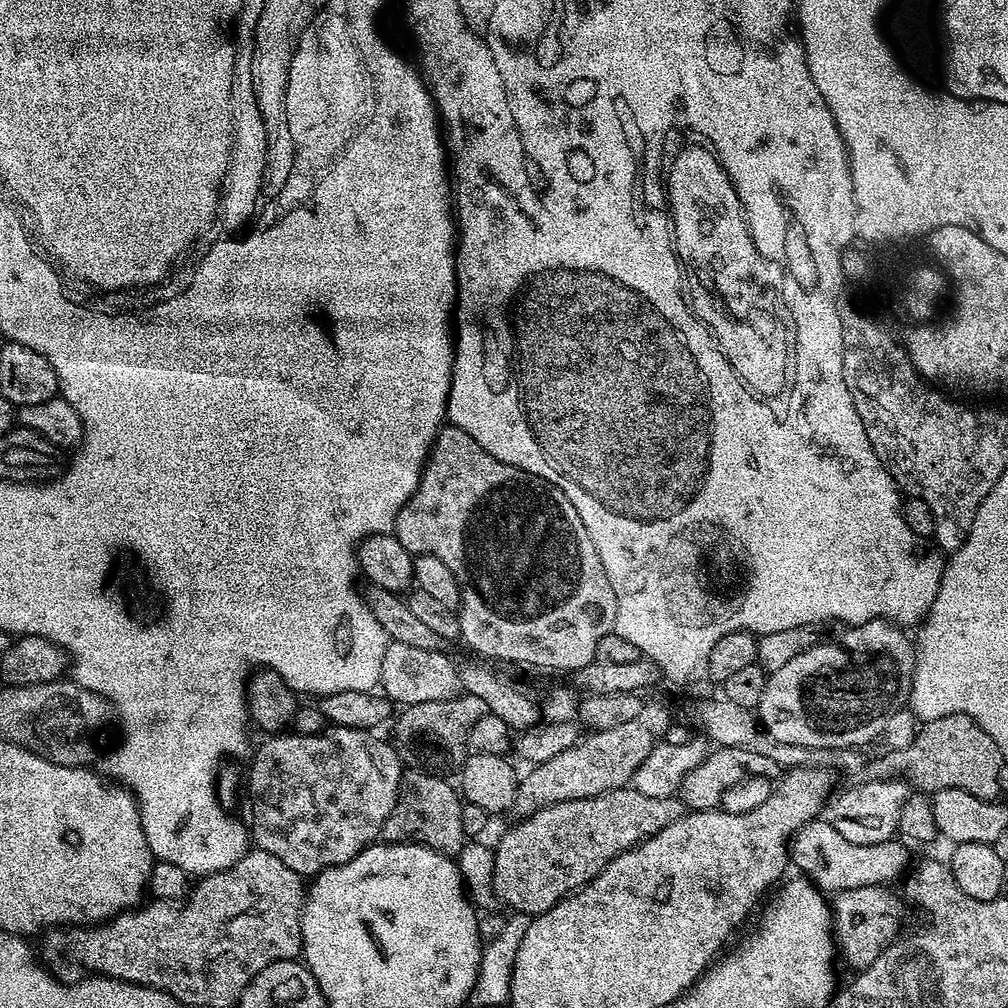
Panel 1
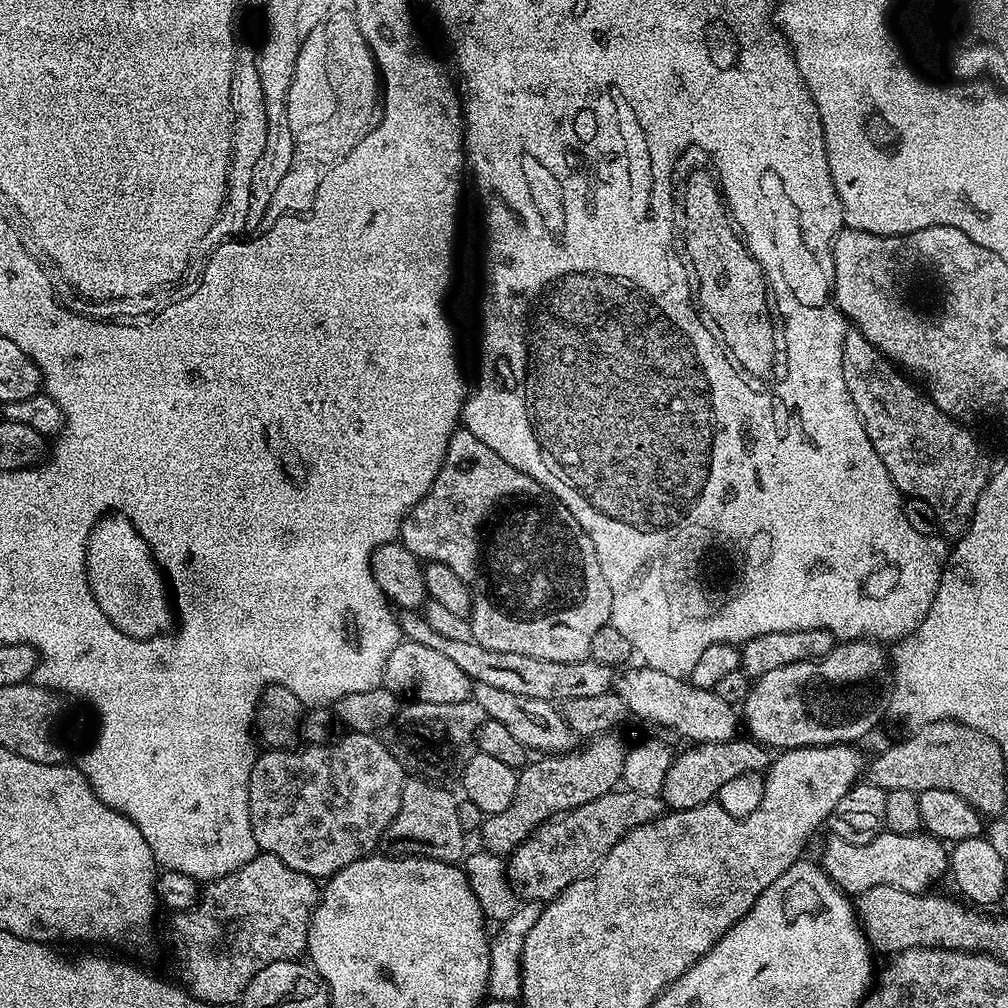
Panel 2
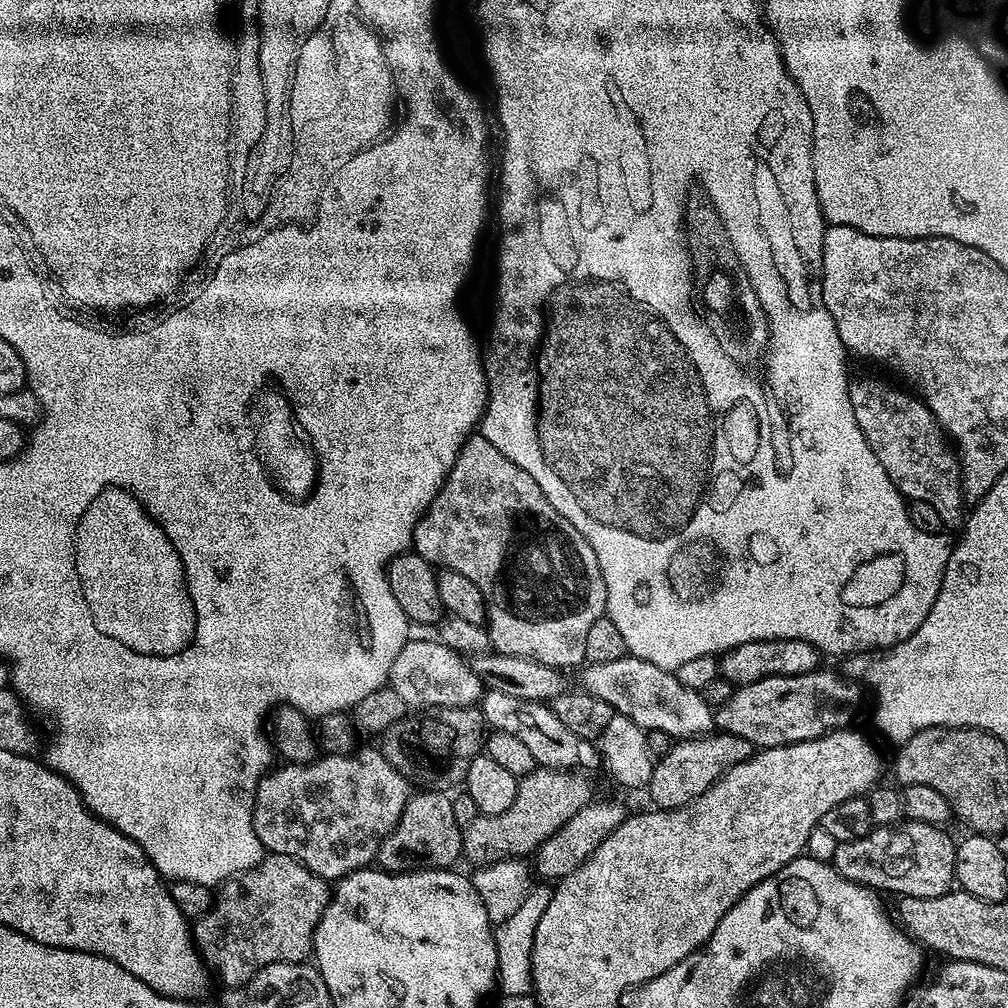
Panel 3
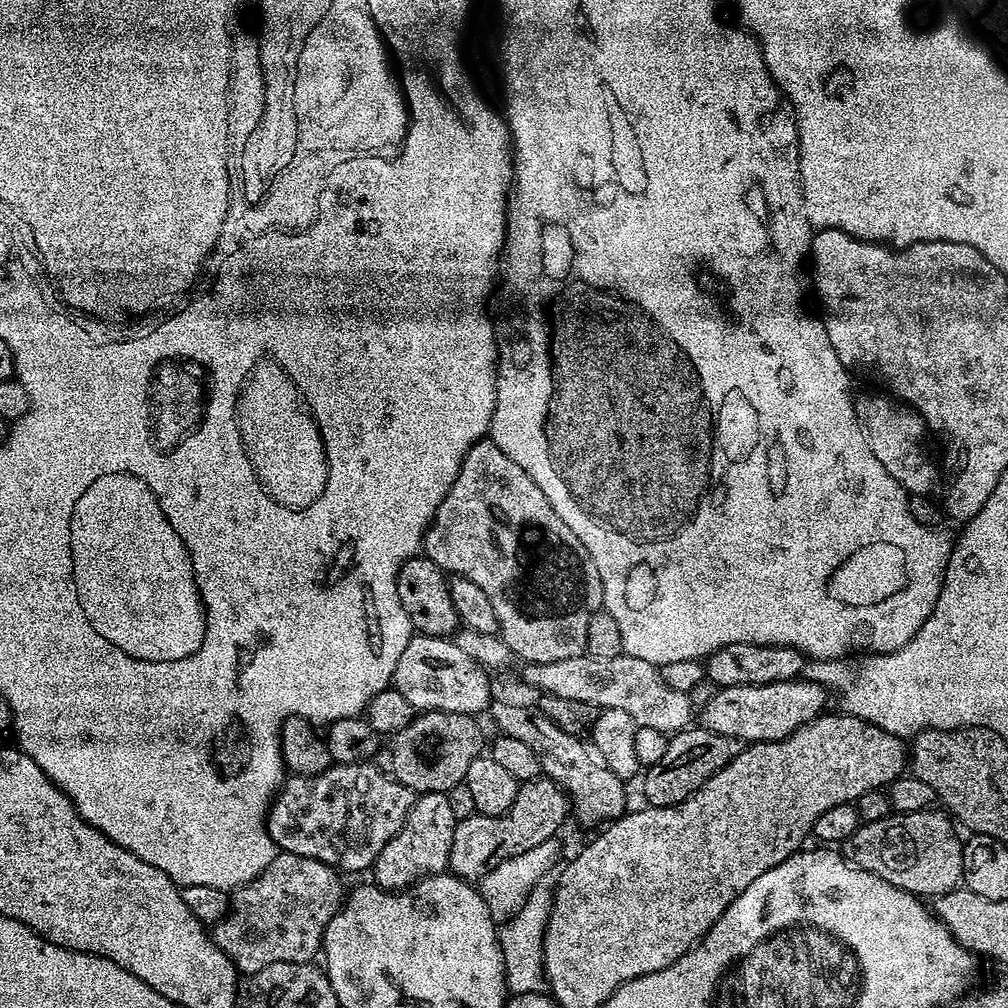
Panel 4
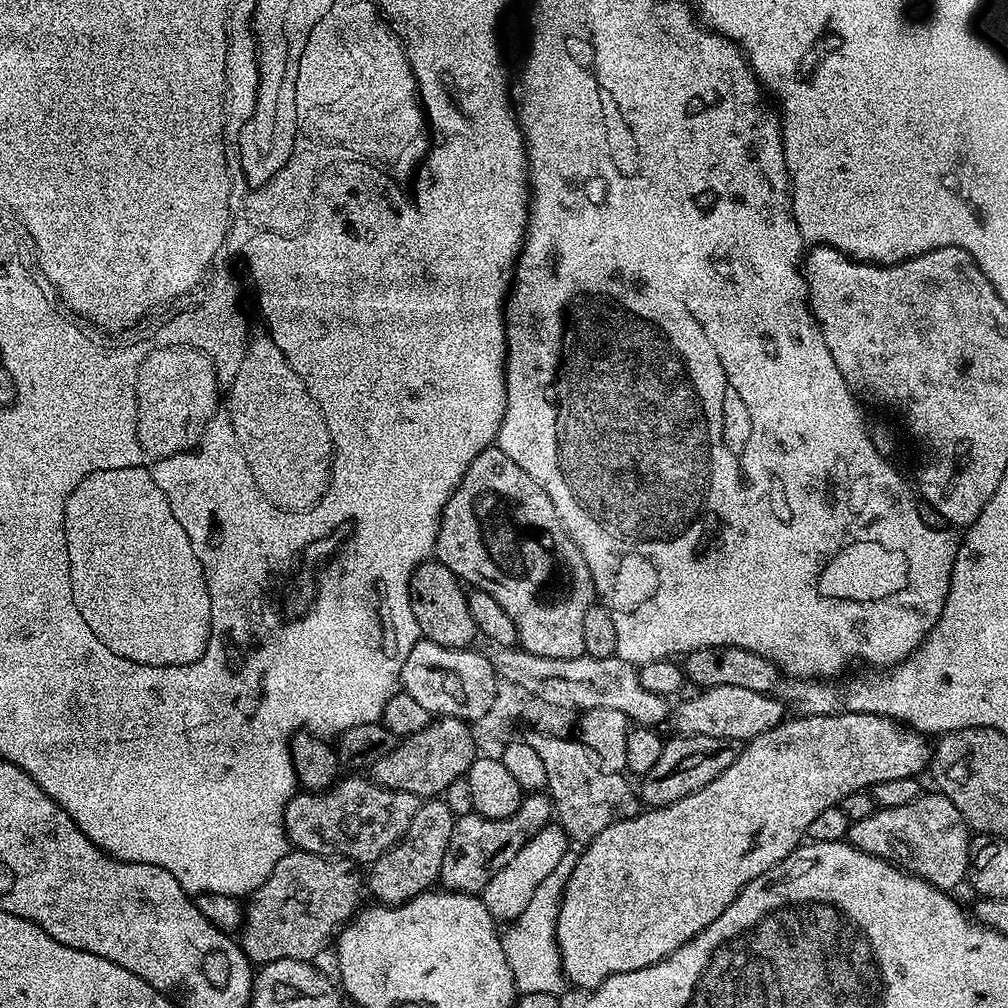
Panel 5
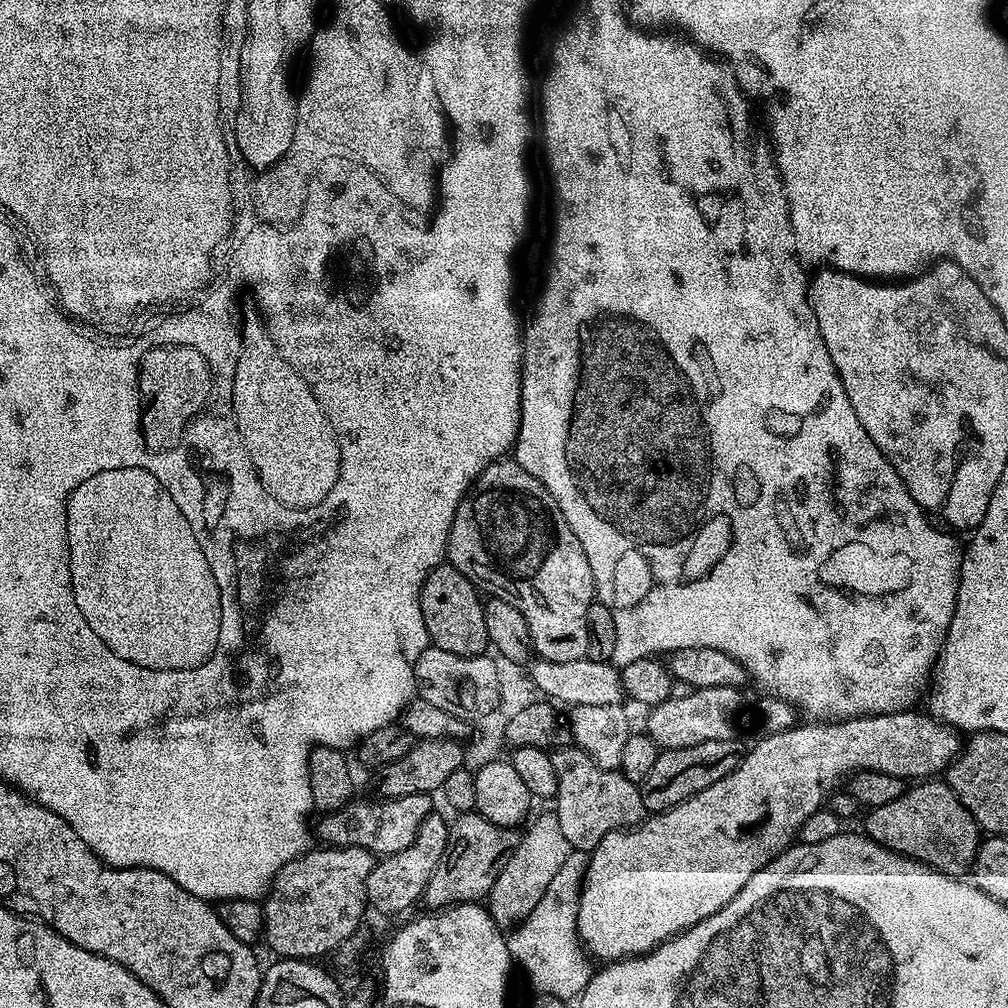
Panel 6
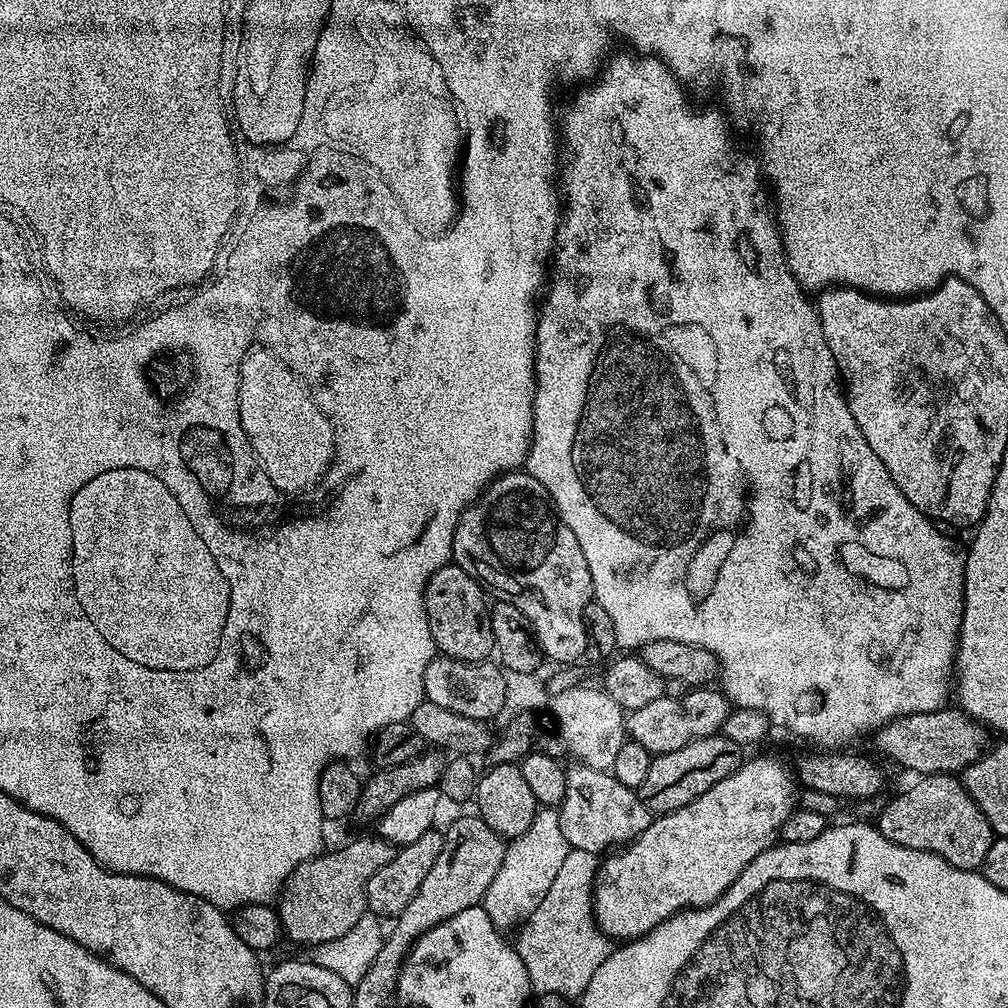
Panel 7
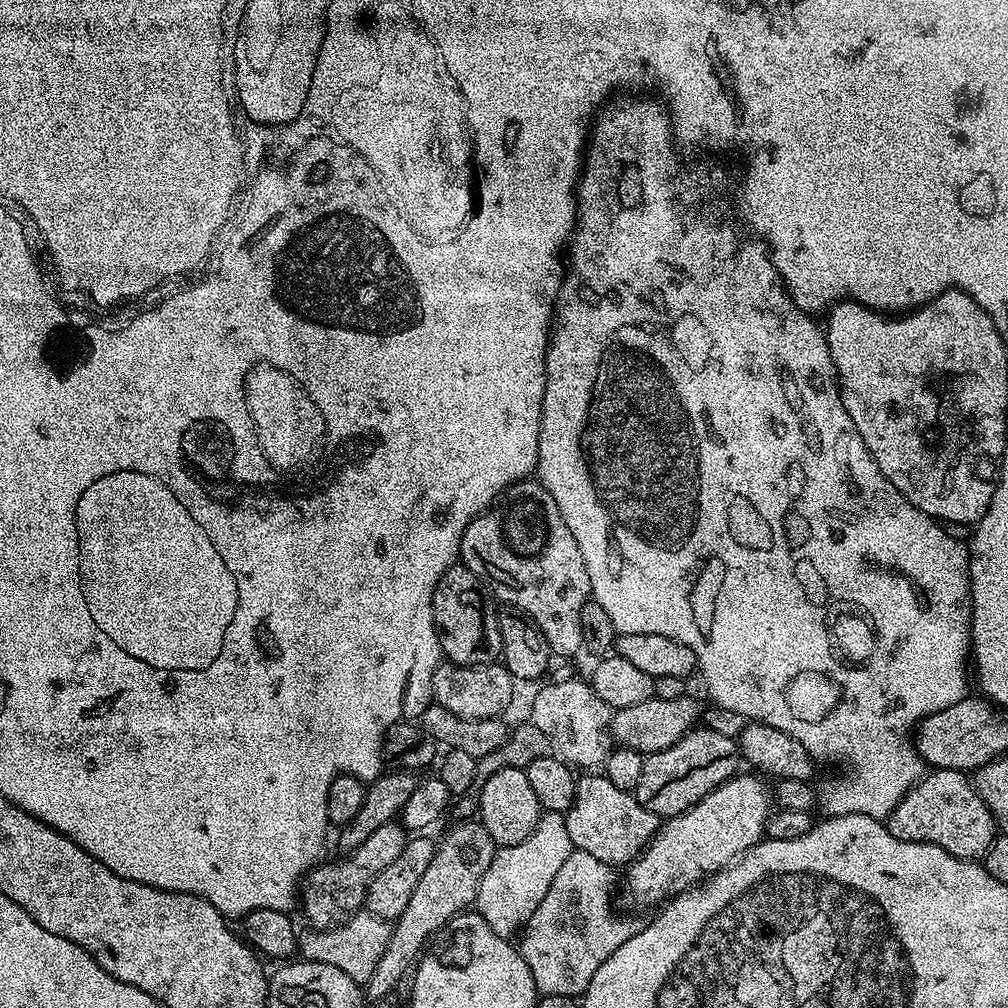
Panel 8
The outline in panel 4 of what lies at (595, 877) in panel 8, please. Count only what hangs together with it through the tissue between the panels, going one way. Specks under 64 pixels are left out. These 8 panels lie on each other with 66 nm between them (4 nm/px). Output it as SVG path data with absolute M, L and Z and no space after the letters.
M549 874L530 890L526 906L518 910L511 920L501 923L498 928L500 949L504 959L504 973L509 993L526 994L539 992L545 987L544 979L544 928L548 925L548 915L552 909L552 894L556 890L557 877Z

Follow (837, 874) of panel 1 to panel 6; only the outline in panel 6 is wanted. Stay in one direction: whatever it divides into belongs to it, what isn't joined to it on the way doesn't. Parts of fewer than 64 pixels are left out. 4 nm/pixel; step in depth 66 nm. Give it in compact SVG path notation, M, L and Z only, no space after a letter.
M940 778L913 783L894 802L886 802L886 806L878 806L867 815L863 817L863 835L871 836L890 852L927 864L947 876L960 878L971 869L982 839L982 829L970 810L962 806L958 794Z

